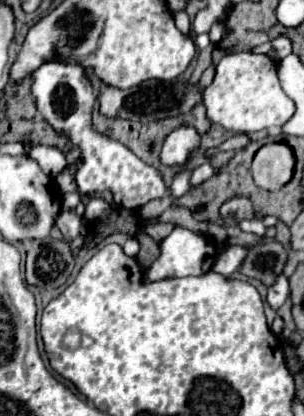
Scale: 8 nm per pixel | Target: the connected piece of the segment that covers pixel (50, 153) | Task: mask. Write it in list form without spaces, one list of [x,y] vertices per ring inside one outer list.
[[[34,146],[29,153],[29,157],[33,158],[40,168],[53,178],[67,167],[64,154],[53,147]]]

